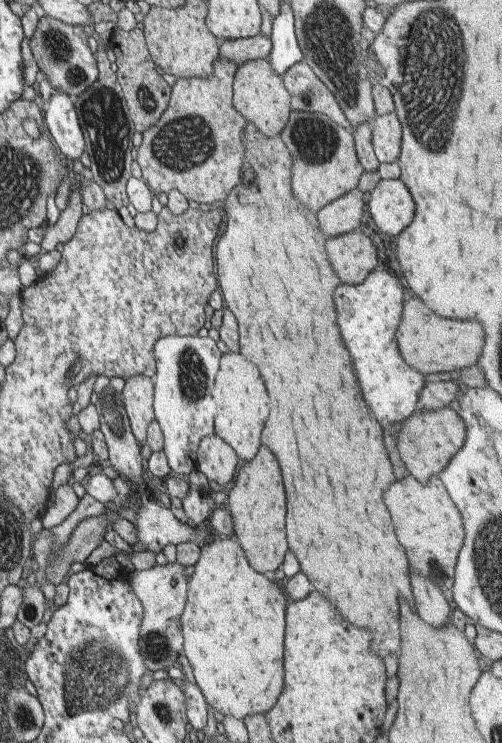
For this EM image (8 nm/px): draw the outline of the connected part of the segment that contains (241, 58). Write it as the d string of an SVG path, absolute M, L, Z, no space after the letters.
M258 34L255 37L248 37L241 41L222 41L219 46L219 57L234 62L236 66L240 66L257 58L266 58L271 48L271 38Z

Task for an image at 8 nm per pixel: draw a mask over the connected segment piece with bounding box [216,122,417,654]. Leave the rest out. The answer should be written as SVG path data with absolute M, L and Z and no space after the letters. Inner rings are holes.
M250 122L244 126L242 138L244 139L244 172L241 174L238 186L232 190L225 200L223 210L228 218L226 218L226 230L224 230L224 234L220 236L218 244L216 244L216 264L218 264L219 274L217 280L220 283L220 290L222 290L221 296L224 305L232 310L232 314L236 316L236 320L240 324L240 352L262 370L262 376L266 378L266 388L272 394L274 408L272 408L272 418L268 418L266 428L262 432L262 444L272 450L272 454L276 456L276 460L280 464L280 470L282 470L282 478L284 478L284 486L286 486L286 498L288 498L288 514L286 514L288 546L290 546L290 552L296 554L296 558L300 562L300 568L308 576L310 584L314 584L314 586L318 584L318 592L324 594L340 610L342 618L346 618L350 624L358 626L358 628L363 627L366 630L372 630L372 646L370 646L372 652L398 654L401 648L400 598L406 600L408 606L414 612L417 612L416 603L412 586L410 586L410 576L408 576L408 558L406 558L406 552L404 552L404 548L400 546L400 542L396 538L390 514L386 514L388 510L386 510L384 500L382 500L384 490L388 486L392 486L392 482L396 480L392 464L390 464L388 454L386 454L384 444L382 444L382 428L380 428L378 420L372 418L372 414L368 412L368 408L366 408L366 404L364 404L364 400L360 396L360 388L358 388L358 382L356 382L356 376L354 376L354 370L352 370L348 350L344 348L342 338L338 334L338 326L336 326L336 312L334 312L332 294L334 294L336 286L340 284L340 280L336 278L336 274L334 274L334 270L332 270L332 266L328 262L328 256L326 256L326 250L324 250L326 240L324 240L324 234L322 234L322 230L320 230L320 226L316 222L316 213L302 206L292 194L292 156L290 150L286 148L281 135L267 137L262 134L261 130L258 130L257 126ZM276 248L288 248L288 252L286 252L288 258L284 258L284 252L282 252L282 258L278 258L280 252Z

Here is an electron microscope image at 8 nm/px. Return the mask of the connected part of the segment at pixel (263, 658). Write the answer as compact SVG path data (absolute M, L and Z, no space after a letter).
M219 535L214 542L202 546L200 558L194 565L194 575L188 580L188 602L180 622L184 634L184 655L192 666L196 684L206 702L216 712L243 720L251 714L266 714L272 704L276 704L284 678L282 652L287 605L280 583L254 570L234 538Z

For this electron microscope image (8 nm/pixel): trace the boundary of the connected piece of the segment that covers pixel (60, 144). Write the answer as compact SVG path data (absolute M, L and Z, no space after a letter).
M53 91L50 100L48 100L48 107L43 111L48 134L70 168L73 162L80 161L82 154L86 151L81 124L73 102L74 99L65 92Z

